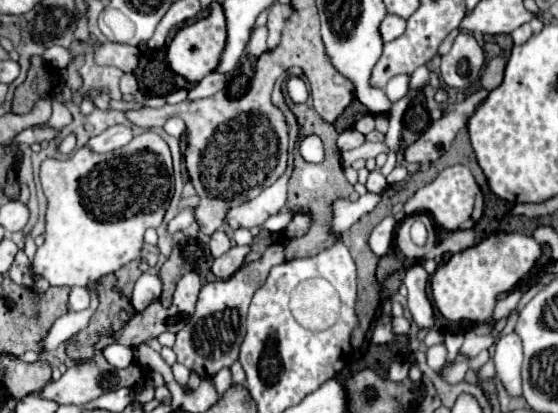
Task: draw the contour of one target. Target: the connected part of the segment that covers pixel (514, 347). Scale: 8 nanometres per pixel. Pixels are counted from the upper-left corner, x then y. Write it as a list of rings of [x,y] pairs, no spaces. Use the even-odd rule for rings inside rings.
[[[508,333],[500,337],[494,351],[494,367],[496,377],[502,381],[504,389],[512,397],[522,395],[522,379],[520,379],[520,367],[522,367],[522,341],[516,333]]]

